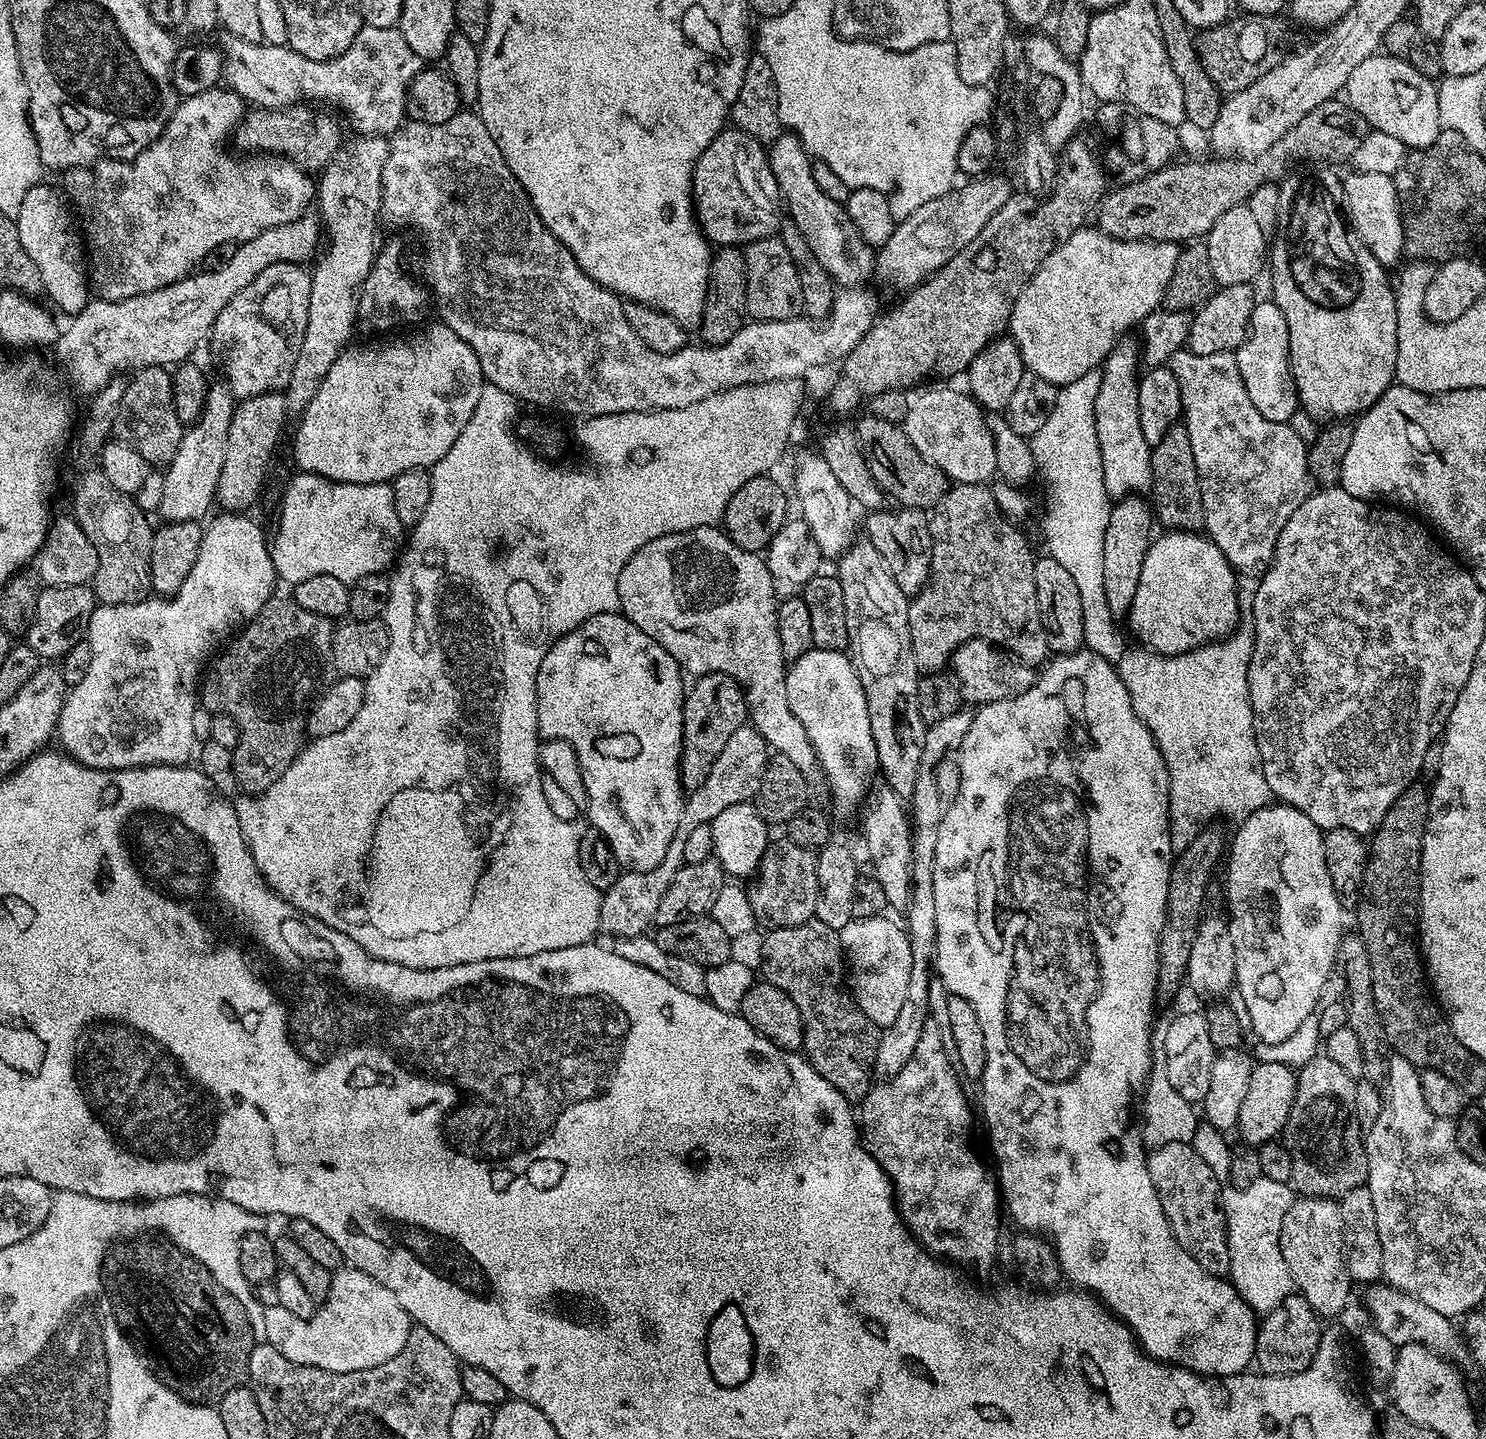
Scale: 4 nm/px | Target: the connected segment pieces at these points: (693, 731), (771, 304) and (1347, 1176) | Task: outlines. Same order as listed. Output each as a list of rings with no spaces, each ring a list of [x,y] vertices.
[[[715,672],[698,676],[691,681],[684,697],[684,725],[682,726],[682,750],[680,751],[680,785],[685,793],[691,793],[709,777],[714,762],[725,749],[734,732],[749,719],[744,690],[734,678]]]
[[[773,234],[750,242],[743,249],[746,262],[747,315],[753,320],[795,320],[803,313],[801,283],[790,252],[779,235]]]
[[[1317,1054],[1299,1069],[1296,1098],[1282,1133],[1282,1142],[1290,1154],[1290,1162],[1294,1162],[1294,1174],[1290,1183],[1300,1196],[1321,1196],[1327,1200],[1339,1201],[1341,1196],[1350,1194],[1350,1190],[1367,1185],[1368,1163],[1364,1157],[1362,1129],[1354,1110],[1355,1093],[1356,1080],[1329,1056]]]

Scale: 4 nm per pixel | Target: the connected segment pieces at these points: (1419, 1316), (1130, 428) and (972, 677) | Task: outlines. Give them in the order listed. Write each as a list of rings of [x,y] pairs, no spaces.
[[[1373,1282],[1367,1285],[1364,1296],[1364,1304],[1368,1307],[1368,1312],[1372,1315],[1371,1327],[1375,1331],[1380,1332],[1392,1344],[1397,1346],[1402,1344],[1425,1344],[1431,1352],[1437,1352],[1445,1358],[1456,1358],[1452,1356],[1464,1356],[1466,1349],[1462,1343],[1461,1333],[1458,1331],[1451,1319],[1442,1314],[1438,1314],[1438,1310],[1430,1310],[1430,1306],[1426,1306],[1426,1302],[1422,1302],[1416,1296],[1406,1294],[1402,1290],[1393,1288],[1387,1282]]]
[[[1121,339],[1104,359],[1102,386],[1098,388],[1098,398],[1094,404],[1104,485],[1113,501],[1126,496],[1140,496],[1152,486],[1152,445],[1142,438],[1142,422],[1138,418],[1138,373],[1142,368],[1142,353],[1139,343],[1135,339],[1128,339]]]
[[[967,640],[958,646],[950,661],[950,670],[959,687],[960,695],[972,706],[1002,702],[1006,698],[1014,698],[1018,694],[1026,694],[1030,686],[1034,686],[1038,675],[1031,664],[1024,664],[1005,649],[992,644],[988,640]]]

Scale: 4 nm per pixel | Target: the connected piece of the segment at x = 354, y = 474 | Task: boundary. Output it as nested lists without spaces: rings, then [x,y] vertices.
[[[435,322],[435,323],[436,323],[436,324],[432,324],[432,325],[430,325],[430,326],[429,326],[429,328],[424,328],[424,327],[421,327],[421,328],[420,328],[420,329],[419,329],[419,330],[416,330],[416,331],[420,331],[420,330],[421,330],[421,332],[416,332],[416,333],[414,333],[414,334],[413,334],[413,336],[404,336],[404,337],[402,337],[402,338],[401,338],[401,340],[388,340],[388,339],[392,339],[392,338],[384,338],[384,339],[381,339],[381,340],[384,340],[384,341],[382,341],[382,342],[381,342],[381,344],[360,344],[360,345],[358,345],[358,344],[359,344],[359,343],[357,343],[357,344],[356,344],[356,345],[355,345],[355,346],[349,346],[349,347],[347,347],[347,348],[345,348],[345,350],[344,350],[344,352],[343,352],[343,354],[341,354],[341,355],[340,355],[340,357],[338,357],[338,358],[337,358],[337,359],[336,359],[336,361],[335,361],[335,362],[334,362],[334,366],[330,366],[330,370],[326,370],[326,378],[322,378],[322,386],[318,386],[318,394],[314,394],[314,398],[310,398],[310,402],[309,402],[309,403],[308,403],[308,405],[307,405],[307,406],[305,406],[305,408],[304,408],[304,410],[303,410],[303,412],[301,412],[301,413],[299,413],[299,416],[298,416],[298,420],[300,420],[300,425],[298,425],[298,426],[297,426],[297,428],[296,428],[296,437],[294,437],[294,438],[293,438],[293,440],[292,440],[292,460],[293,460],[293,462],[294,462],[294,463],[296,463],[296,464],[297,464],[297,465],[296,465],[296,466],[295,466],[295,467],[296,467],[296,468],[297,468],[297,469],[299,469],[299,471],[302,471],[302,472],[309,472],[309,473],[310,473],[310,474],[314,474],[314,475],[315,475],[315,476],[321,476],[321,477],[322,477],[322,478],[326,478],[326,479],[327,479],[327,480],[333,480],[333,481],[334,481],[334,482],[338,482],[338,483],[339,483],[339,484],[386,484],[386,483],[389,483],[389,482],[390,482],[390,481],[391,481],[391,480],[393,480],[393,478],[394,478],[394,477],[396,477],[396,476],[397,476],[397,475],[398,475],[398,474],[406,474],[406,470],[414,470],[414,469],[415,469],[415,468],[422,468],[422,469],[425,469],[425,470],[428,470],[428,469],[431,469],[431,467],[432,467],[432,465],[434,465],[434,464],[437,464],[437,462],[439,462],[439,460],[441,460],[441,459],[442,459],[442,458],[446,458],[446,450],[450,450],[450,446],[454,446],[454,442],[458,442],[458,434],[462,434],[462,430],[466,430],[466,422],[470,422],[470,414],[474,414],[474,406],[478,406],[478,398],[482,398],[482,390],[483,390],[483,389],[484,389],[484,385],[485,385],[485,383],[486,383],[486,381],[485,381],[485,379],[484,379],[484,375],[483,375],[483,374],[482,374],[482,366],[481,366],[481,365],[480,365],[480,363],[479,363],[479,362],[478,362],[478,354],[474,354],[474,350],[470,350],[470,346],[466,346],[466,342],[462,342],[462,338],[458,338],[458,334],[454,334],[454,330],[450,330],[450,326],[446,326],[446,325],[445,325],[445,324],[443,324],[443,322]]]

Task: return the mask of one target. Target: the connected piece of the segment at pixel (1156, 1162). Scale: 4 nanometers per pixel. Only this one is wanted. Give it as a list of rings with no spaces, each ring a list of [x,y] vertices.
[[[1191,1143],[1158,1145],[1147,1153],[1146,1159],[1150,1182],[1154,1182],[1154,1190],[1158,1190],[1158,1202],[1162,1202],[1174,1238],[1178,1238],[1202,1270],[1227,1277],[1231,1270],[1228,1227],[1222,1207],[1222,1184],[1216,1181],[1214,1168],[1195,1153]]]

